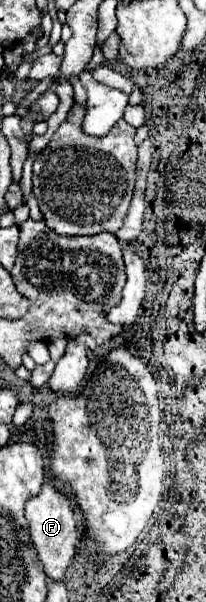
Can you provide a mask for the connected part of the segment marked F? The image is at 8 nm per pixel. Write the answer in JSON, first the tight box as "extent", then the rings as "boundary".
{"extent":[25,482,77,580],"boundary":[[[45,482],[41,492],[33,496],[25,506],[25,518],[29,524],[31,544],[35,548],[37,560],[43,566],[43,572],[51,580],[61,580],[69,562],[77,552],[77,528],[73,518],[73,506],[69,504],[67,496],[55,488],[55,484]]]}

